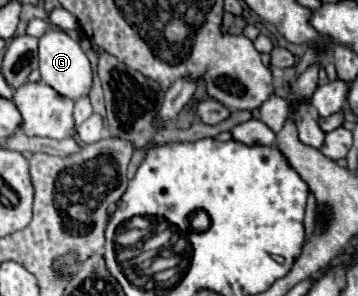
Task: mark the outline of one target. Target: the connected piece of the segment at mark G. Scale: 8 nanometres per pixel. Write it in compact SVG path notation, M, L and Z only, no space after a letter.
M50 28L42 38L40 38L40 48L38 48L38 58L40 58L40 76L42 82L52 86L60 96L70 98L78 102L80 98L90 94L92 88L92 68L90 62L82 50L82 46L72 40L66 32Z

